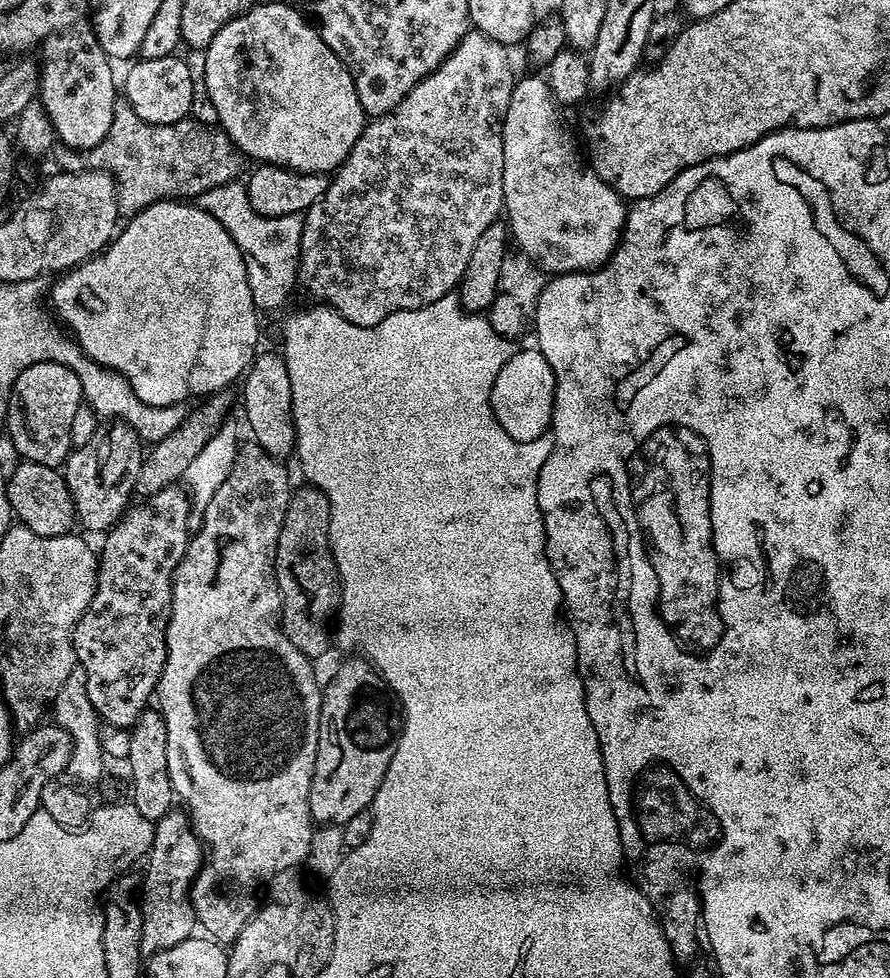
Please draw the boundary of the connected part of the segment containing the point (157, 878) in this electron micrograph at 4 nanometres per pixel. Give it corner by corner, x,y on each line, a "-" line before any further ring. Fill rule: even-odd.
173,810
155,821
152,849
148,852
146,863
148,869
144,872
144,884
142,880
138,892
142,914
140,950
145,957
150,957
178,942
189,940
198,928
190,893
192,881
200,872
202,845
200,837
192,829
187,811

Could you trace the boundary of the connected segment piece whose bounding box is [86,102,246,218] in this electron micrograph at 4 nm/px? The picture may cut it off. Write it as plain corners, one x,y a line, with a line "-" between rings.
127,102
117,103
114,110
114,122
106,138
93,148
87,149
87,167
111,174
116,181
116,205
125,217
131,218
155,200
174,200
177,198
199,198
206,190
222,184
231,184
237,179
240,171
245,171
246,157
236,147
223,128
199,124
194,119
176,120
173,124
151,124
138,114

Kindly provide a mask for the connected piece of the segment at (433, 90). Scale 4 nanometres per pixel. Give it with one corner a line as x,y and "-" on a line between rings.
470,30
470,31
469,31
469,32
468,32
468,33
466,33
466,35
465,35
465,36
464,36
464,37
462,37
462,39
461,39
461,40
460,40
460,41
459,41
459,42
458,42
458,46
457,46
457,47
456,47
456,49
455,49
455,50
453,50
453,52
451,52
451,53
450,53
450,54
449,54
449,55
448,55
448,56
447,56
447,57
446,57
446,59
445,59
445,60
444,60
444,61
442,61
442,62
441,62
441,63
440,63
440,64
439,64
439,66
438,66
438,67
436,67
436,69
435,69
435,70
434,70
434,71
433,71
433,72
431,72
431,74
429,74
429,75
428,75
428,76
427,76
427,77
426,77
426,78
422,78
422,82
418,82
418,83
417,83
417,84
416,84
416,85
414,85
414,87
412,87
412,89
411,89
411,90
410,90
410,94
406,94
406,95
405,95
405,96
404,96
404,97
403,97
403,98
402,98
402,102
398,102
398,106
397,106
397,107
396,107
396,109
394,109
394,110
393,110
393,112
387,112
387,113
386,113
386,114
385,114
385,116
378,116
378,117
375,117
375,118
372,118
372,119
369,119
369,120
368,120
368,121
367,121
367,123
365,123
365,125
364,125
364,129
363,129
363,130
362,130
362,134
361,134
361,135
360,135
360,137
359,137
359,138
358,138
358,142
354,142
354,150
350,150
350,154
349,154
349,155
348,155
348,156
347,156
347,158
345,158
345,159
344,159
344,161
343,161
343,162
342,162
342,163
340,163
340,166
339,166
339,168
337,168
337,169
336,169
336,171
335,171
335,173
334,173
334,175
333,175
333,176
332,176
332,177
331,177
331,179
329,179
329,181
328,181
328,189
327,189
327,190
326,190
326,194
322,194
322,198
321,198
321,199
320,199
320,200
319,200
319,201
318,201
318,202
314,202
314,206
310,206
310,207
309,207
309,208
308,208
308,210
307,210
307,212
305,212
305,213
303,213
303,217
304,217
304,225
303,225
303,226
302,226
302,242
301,242
301,243
300,243
300,267
299,267
299,269
298,269
298,284
299,284
299,287
300,287
300,288
301,288
301,289
302,289
302,288
303,288
303,287
304,287
304,288
305,288
305,290
306,290
306,291
308,291
308,292
309,292
309,294
310,294
310,295
312,295
312,296
313,296
313,298
314,298
314,299
316,299
316,300
313,300
313,301
316,301
316,302
319,302
319,303
320,303
320,304
321,304
321,305
324,305
324,306
327,306
327,307
330,307
330,308
333,308
333,309
334,309
334,310
335,310
335,311
336,311
336,312
337,312
337,313
338,313
338,314
342,314
342,318
346,318
346,319
347,319
347,320
349,320
349,321
350,321
350,322
354,322
354,323
355,323
355,324
357,324
357,325
358,325
358,326
362,326
362,327
363,327
363,328
369,328
369,327
370,327
370,326
374,326
374,325
375,325
375,324
377,324
377,323
378,323
378,322
382,322
382,318
386,318
386,317
387,317
387,316
388,316
388,315
389,315
389,314
391,314
391,312
397,312
397,311
398,311
398,310
406,310
406,309
407,309
407,308
421,308
421,307
422,307
422,306
426,306
426,305
427,305
427,304
429,304
429,303
430,303
430,302
438,302
438,298
442,298
442,297
443,297
443,296
445,296
445,294
447,294
447,292
450,292
450,291
453,291
453,289
455,289
455,288
456,288
456,287
457,287
457,285
459,285
459,282
460,282
460,279
461,279
461,278
462,278
462,274
463,274
463,273
464,273
464,271
465,271
465,270
466,270
466,262
470,262
470,253
472,253
472,251
473,251
473,250
474,250
474,245
475,245
475,244
477,244
477,242
478,242
478,238
479,238
479,236
480,236
480,235
482,235
482,233
483,233
483,231
485,231
485,230
486,230
486,226
490,226
490,225
491,225
491,224
492,224
492,223
494,223
494,221
495,221
495,220
498,220
498,219
501,219
501,216
502,216
502,213
503,213
503,212
504,212
504,211
505,211
505,209
504,209
504,198
503,198
503,150
502,150
502,132
503,132
503,116
504,116
504,115
505,115
505,114
506,114
506,108
507,108
507,104
508,104
508,103
509,103
509,102
510,102
510,98
511,98
511,92
512,92
512,88
513,88
513,83
514,83
514,75
513,75
513,76
512,76
512,64
511,64
511,62
510,62
510,61
508,61
508,52
509,52
509,49
508,49
508,48
507,48
507,47
505,47
505,45
503,45
503,44
499,44
499,43
498,43
498,42
494,42
494,38
486,38
486,34
482,34
482,33
481,33
481,32
477,32
477,31
475,31
475,30

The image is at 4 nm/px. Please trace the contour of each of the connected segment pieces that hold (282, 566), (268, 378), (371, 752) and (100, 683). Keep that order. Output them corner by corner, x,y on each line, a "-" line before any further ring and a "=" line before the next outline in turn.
313,485
303,487
293,491
279,532
275,550
275,578
279,586
283,632
309,659
318,660
332,647
332,627
339,613
341,582
332,547
329,546
329,499
=
257,351
252,357
252,363
248,366
248,371
242,377
244,384
244,397
242,403
246,408
247,420
254,430
254,442
266,454
277,458
291,457
296,450
296,427
292,417
292,391
290,390
290,370
286,370
286,362
279,351
264,352
=
348,658
348,661
337,670
332,676
332,681
329,684
323,685
322,691
322,706
320,707
320,725
318,726
318,754
314,762
314,778
310,786
310,814
313,821
317,825
320,824
337,824
343,826
347,821
359,812
365,811
371,805
372,799
378,794
378,786
382,786
382,778
386,778
386,770
390,766
390,758
394,758
396,753
396,744
400,741
400,729
402,727
402,712
398,707
397,701
394,699
393,693
390,691
383,676
376,671
375,666
370,660
363,658
=
171,486
158,490
153,496
147,497
143,502
133,503
131,507
125,511
124,515
116,522
116,527
108,529
103,537
104,549
101,547
98,552
98,571
96,573
96,593
90,602
88,611
82,613
76,621
76,629
72,635
74,642
74,650
76,651
76,662
82,666
82,670
86,670
88,677
86,678
86,690
90,694
90,702
94,706
97,716
105,725
112,725
116,728
131,729
132,724
138,719
142,713
149,707
148,699
153,699
154,693
157,691
160,675
164,669
166,662
166,654
168,647
166,646
166,630
168,629
168,615
172,609
172,576
176,572
178,562
186,554
188,542
190,539
190,531
187,526
187,516
190,514
191,506
189,504
189,493
183,487

